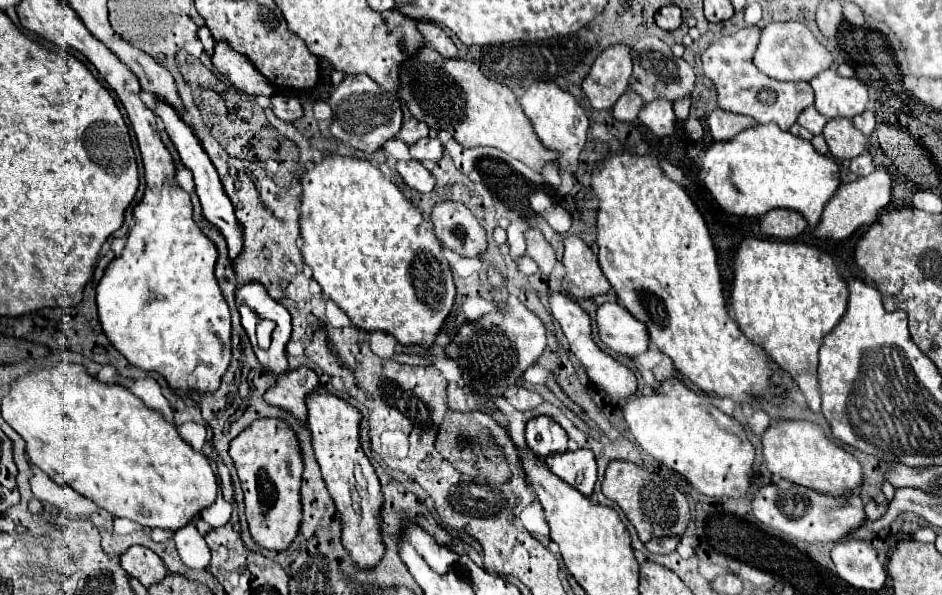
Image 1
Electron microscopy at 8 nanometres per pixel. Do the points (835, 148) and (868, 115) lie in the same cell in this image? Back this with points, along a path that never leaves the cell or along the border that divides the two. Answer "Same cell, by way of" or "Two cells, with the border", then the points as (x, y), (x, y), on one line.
Two cells, with the border (852, 119), (855, 128), (857, 128), (857, 130), (860, 130), (866, 137), (870, 139)

